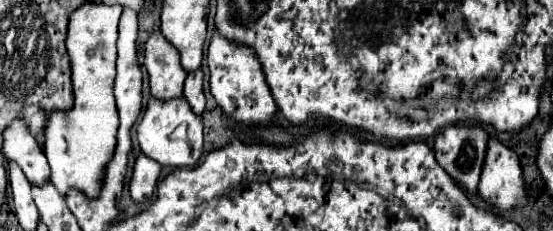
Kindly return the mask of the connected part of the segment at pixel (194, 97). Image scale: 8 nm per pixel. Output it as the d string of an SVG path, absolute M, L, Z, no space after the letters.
M194 69L192 73L188 73L186 77L186 83L184 83L184 97L188 99L190 107L194 109L194 113L202 115L204 113L204 105L206 105L206 99L204 99L204 91L202 91L202 69Z

